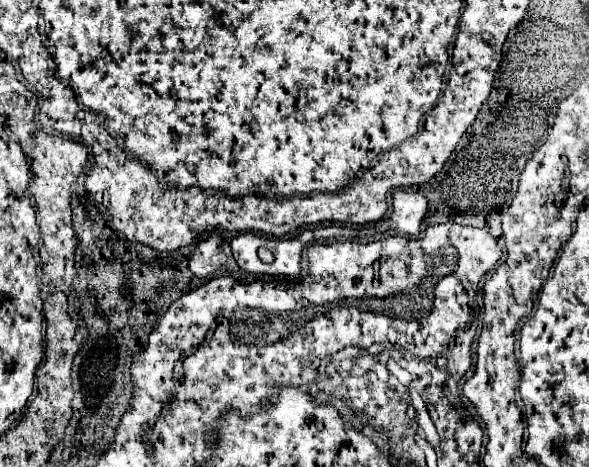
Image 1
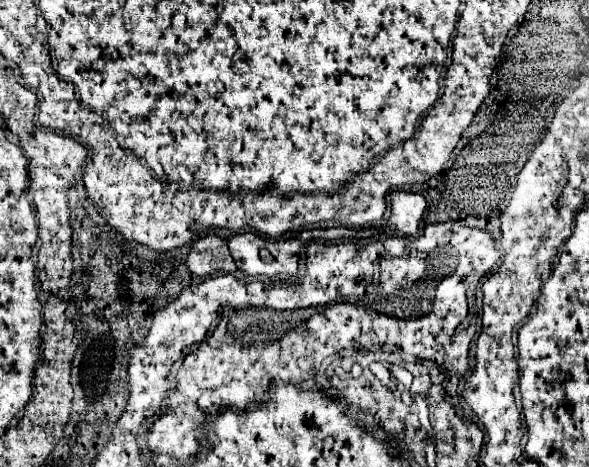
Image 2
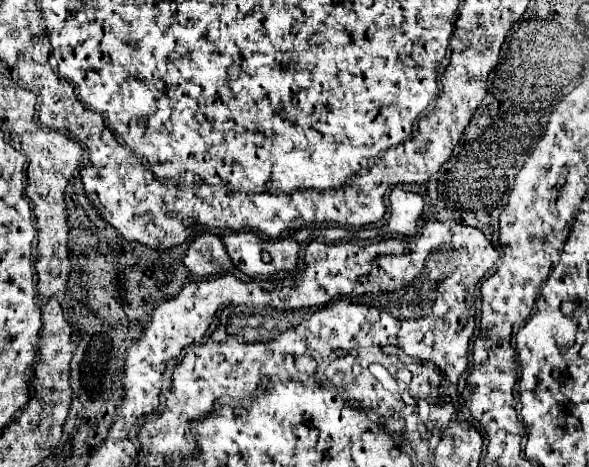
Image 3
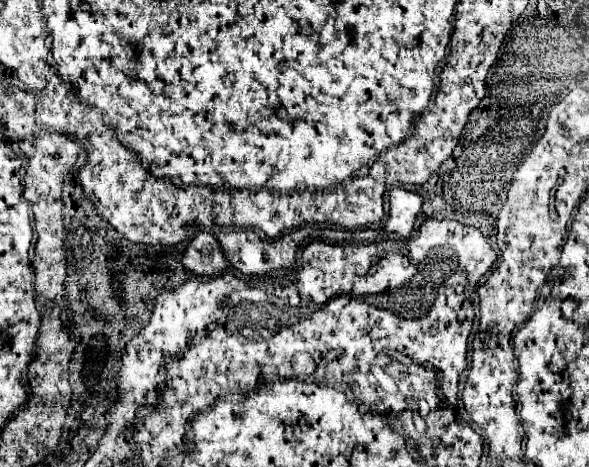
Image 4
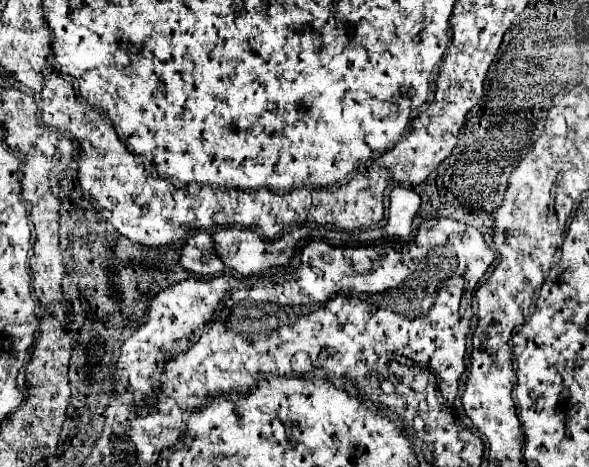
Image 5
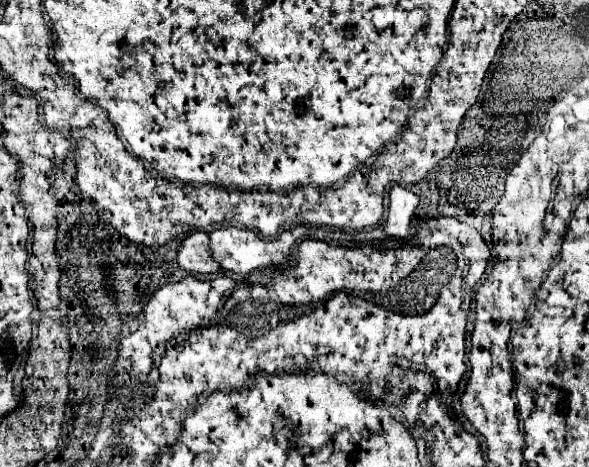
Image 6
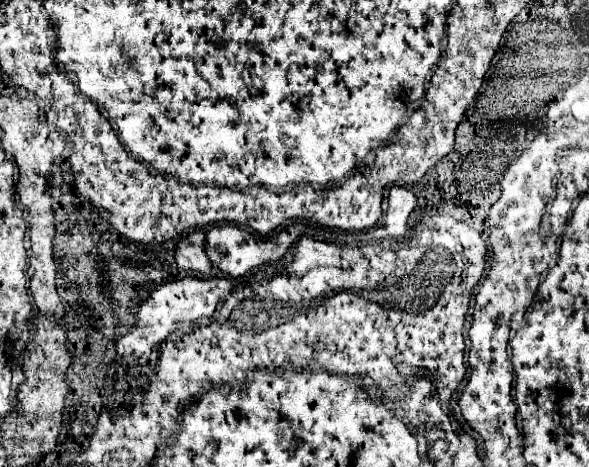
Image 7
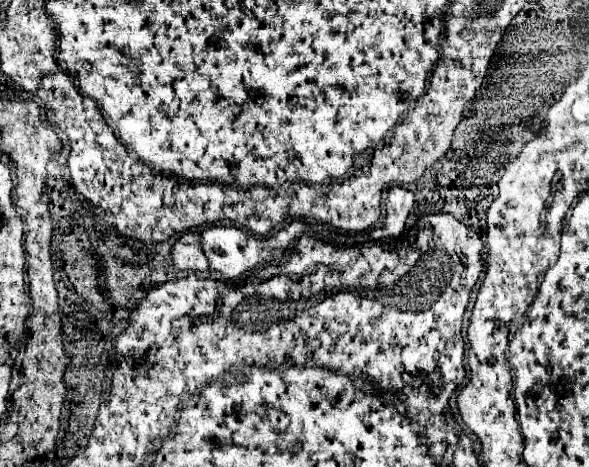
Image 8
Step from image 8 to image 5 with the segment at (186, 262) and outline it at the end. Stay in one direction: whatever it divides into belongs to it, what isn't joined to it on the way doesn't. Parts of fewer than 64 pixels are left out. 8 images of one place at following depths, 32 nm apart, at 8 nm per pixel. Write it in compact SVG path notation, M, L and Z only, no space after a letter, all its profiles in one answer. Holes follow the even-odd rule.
M198 232L186 240L180 264L184 270L202 276L224 272L224 262L216 258L216 248L212 248L212 236L208 232Z

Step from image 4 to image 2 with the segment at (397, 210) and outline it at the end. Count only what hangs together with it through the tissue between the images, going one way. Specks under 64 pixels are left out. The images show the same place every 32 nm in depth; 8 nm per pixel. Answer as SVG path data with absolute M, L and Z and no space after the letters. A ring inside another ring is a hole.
M394 190L392 192L392 214L390 214L390 228L402 236L418 236L420 220L426 212L426 200L422 194Z

